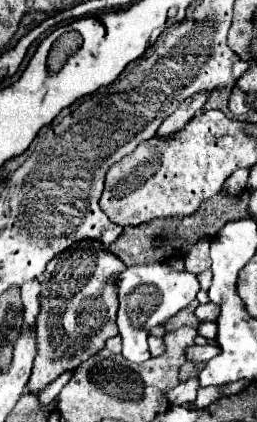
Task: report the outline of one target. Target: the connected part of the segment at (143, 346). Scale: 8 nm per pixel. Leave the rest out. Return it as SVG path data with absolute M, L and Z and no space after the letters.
M168 263L152 265L130 265L122 273L110 279L118 289L118 329L122 335L122 355L132 363L142 363L150 359L148 333L156 325L164 325L172 315L184 309L196 299L200 291L198 277L190 271L178 271Z

